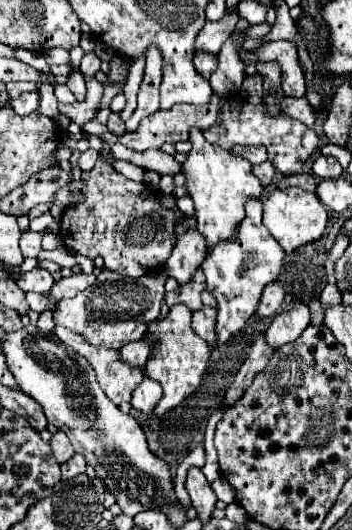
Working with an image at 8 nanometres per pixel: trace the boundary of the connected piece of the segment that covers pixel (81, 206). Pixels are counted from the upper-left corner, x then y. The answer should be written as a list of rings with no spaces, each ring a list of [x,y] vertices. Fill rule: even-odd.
[[[99,158],[89,172],[81,172],[81,180],[83,186],[79,192],[83,202],[69,206],[61,216],[59,234],[63,246],[91,260],[103,258],[105,270],[113,270],[129,278],[139,278],[145,272],[163,266],[175,240],[173,224],[183,214],[177,208],[163,208],[143,184],[117,174],[103,158]],[[139,194],[147,196],[139,198]]]

